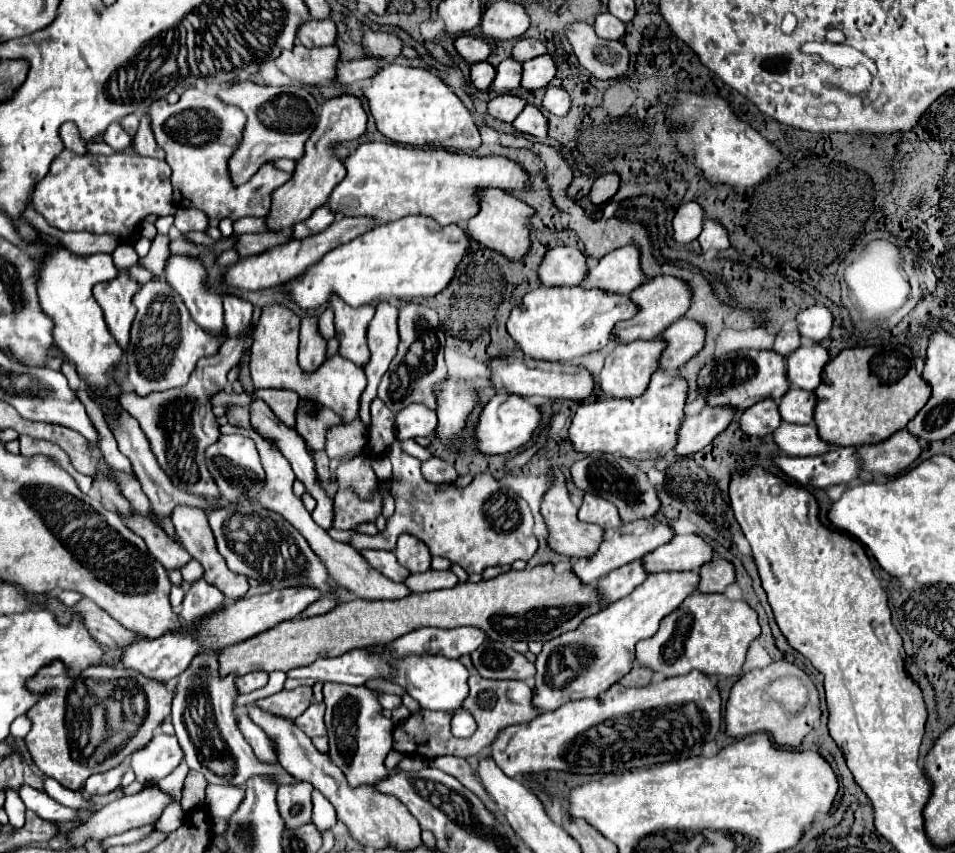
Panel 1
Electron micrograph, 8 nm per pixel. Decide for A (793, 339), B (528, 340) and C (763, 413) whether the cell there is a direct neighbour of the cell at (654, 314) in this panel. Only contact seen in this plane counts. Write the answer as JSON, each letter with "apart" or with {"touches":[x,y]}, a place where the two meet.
{"A":"apart","B":{"touches":[629,318]},"C":"apart"}

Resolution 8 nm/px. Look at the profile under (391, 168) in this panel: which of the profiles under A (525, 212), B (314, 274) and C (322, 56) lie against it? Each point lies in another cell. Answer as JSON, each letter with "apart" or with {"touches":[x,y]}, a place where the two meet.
{"A":{"touches":[479,199]},"B":{"touches":[423,215]},"C":"apart"}

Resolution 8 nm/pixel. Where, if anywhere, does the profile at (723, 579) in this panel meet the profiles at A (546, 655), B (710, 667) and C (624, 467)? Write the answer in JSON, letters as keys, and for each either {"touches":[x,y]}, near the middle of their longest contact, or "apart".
{"A":{"touches":[699,580]},"B":{"touches":[712,592]},"C":"apart"}

